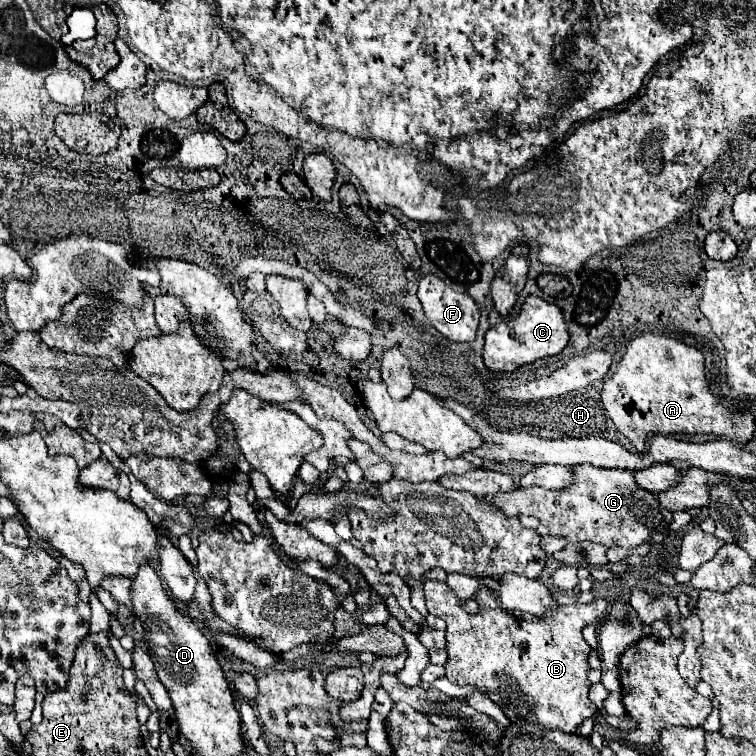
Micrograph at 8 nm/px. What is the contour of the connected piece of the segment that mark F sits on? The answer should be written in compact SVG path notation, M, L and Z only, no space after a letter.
M428 274L422 276L420 280L420 288L418 288L418 298L422 302L424 314L426 318L432 322L432 326L448 340L452 342L472 342L476 336L476 328L478 328L478 318L480 318L480 310L476 306L476 302L462 292L452 290L450 286L446 286L438 276Z

